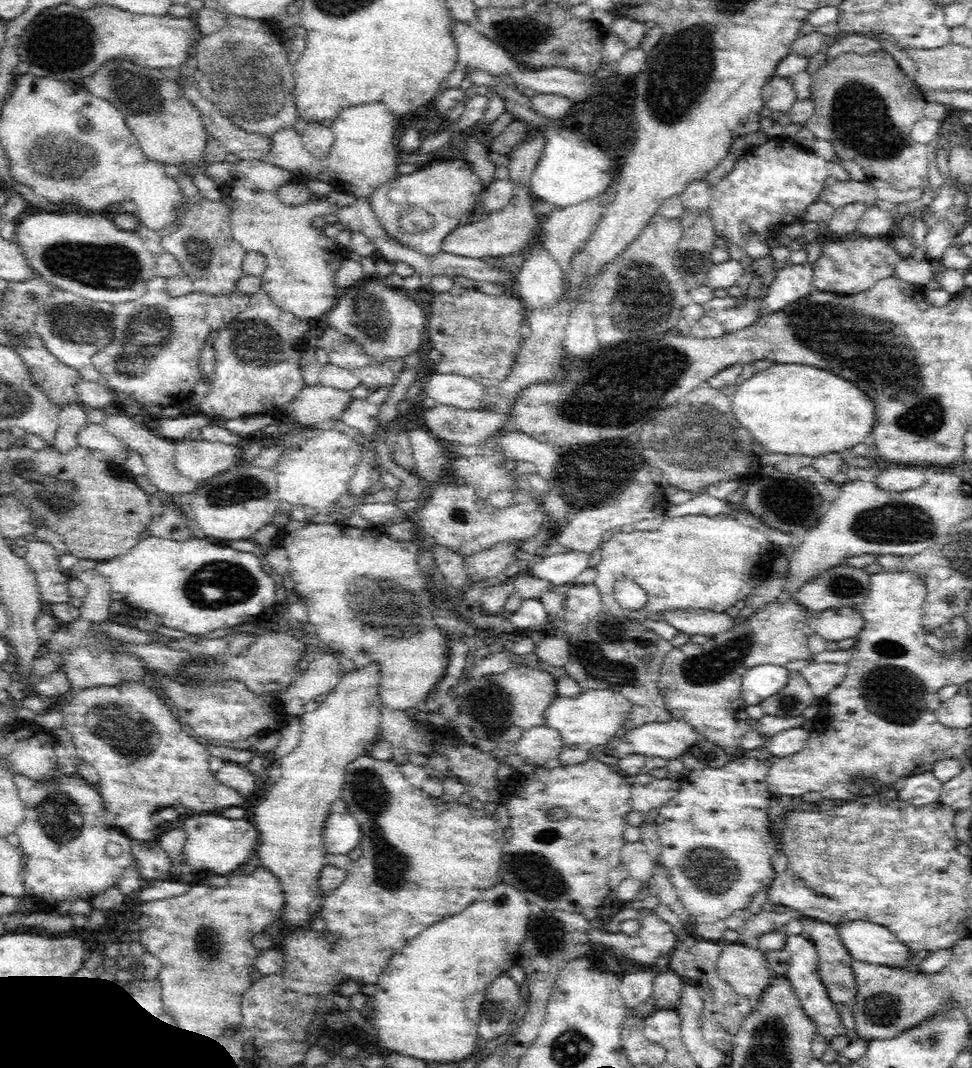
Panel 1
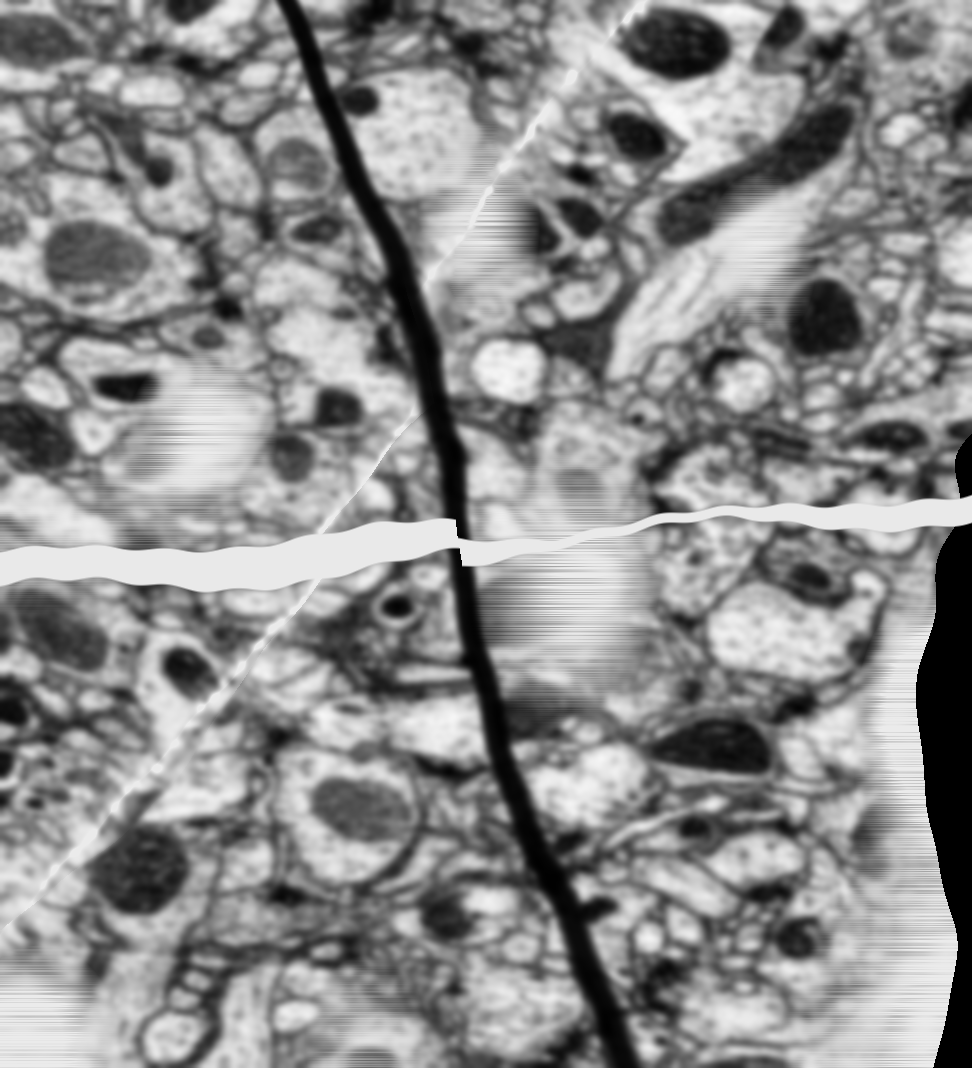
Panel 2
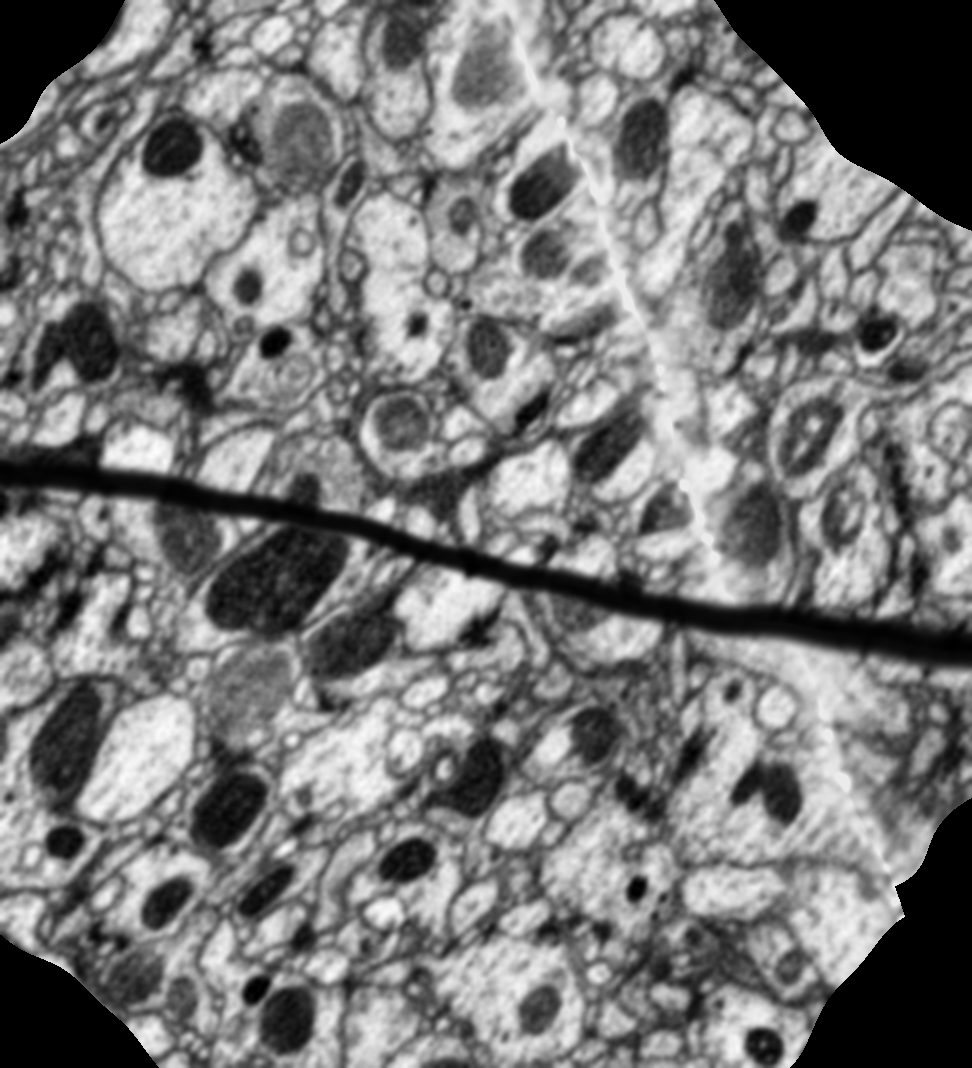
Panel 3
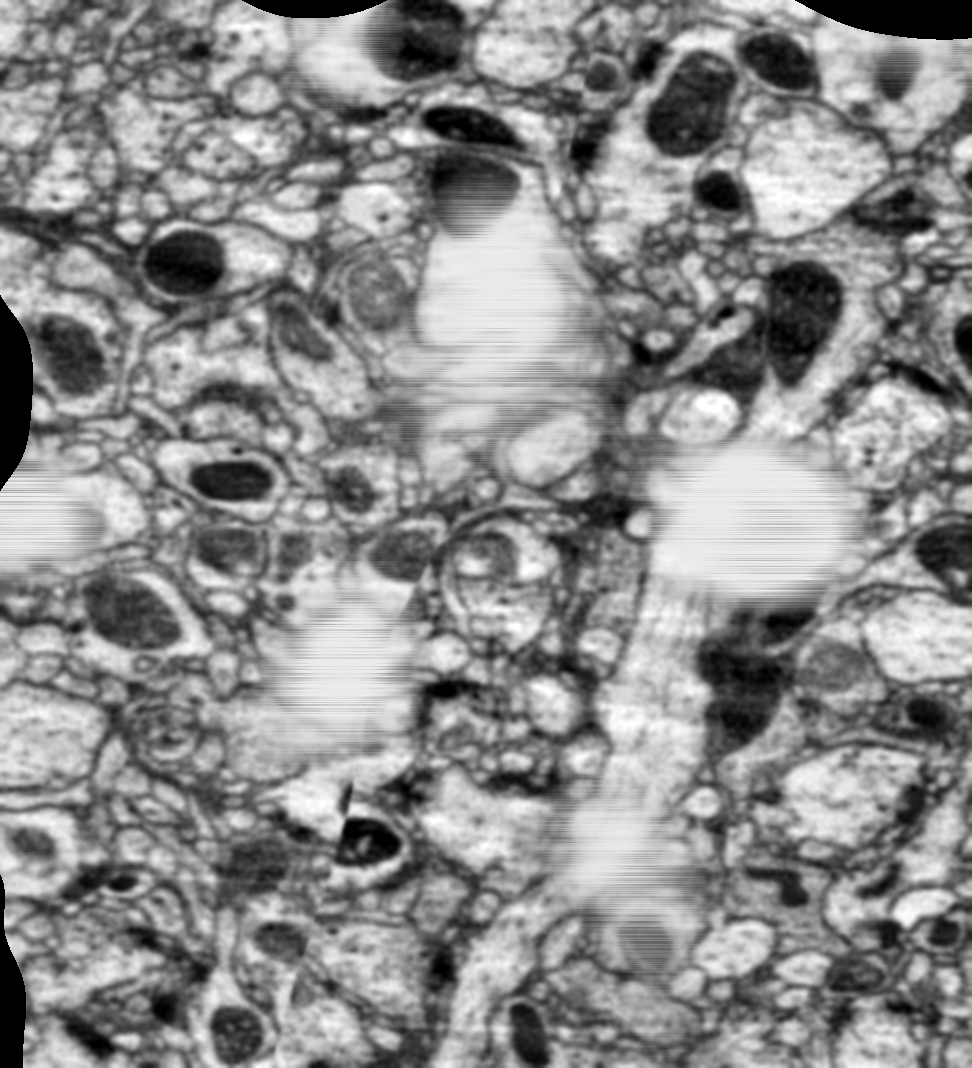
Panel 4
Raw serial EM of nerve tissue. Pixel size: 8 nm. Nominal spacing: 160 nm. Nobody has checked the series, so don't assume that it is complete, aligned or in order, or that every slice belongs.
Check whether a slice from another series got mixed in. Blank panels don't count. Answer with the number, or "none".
none

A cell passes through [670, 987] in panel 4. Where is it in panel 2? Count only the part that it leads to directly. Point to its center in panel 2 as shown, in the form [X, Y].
[520, 947]

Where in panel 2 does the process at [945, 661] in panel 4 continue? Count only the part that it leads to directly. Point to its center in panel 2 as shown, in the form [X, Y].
[760, 628]

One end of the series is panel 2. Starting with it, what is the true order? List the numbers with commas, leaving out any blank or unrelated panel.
2, 3, 1, 4

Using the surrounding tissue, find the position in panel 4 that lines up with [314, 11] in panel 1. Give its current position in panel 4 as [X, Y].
[444, 219]

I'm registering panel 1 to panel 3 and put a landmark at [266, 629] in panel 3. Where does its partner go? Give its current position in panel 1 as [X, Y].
[642, 407]

